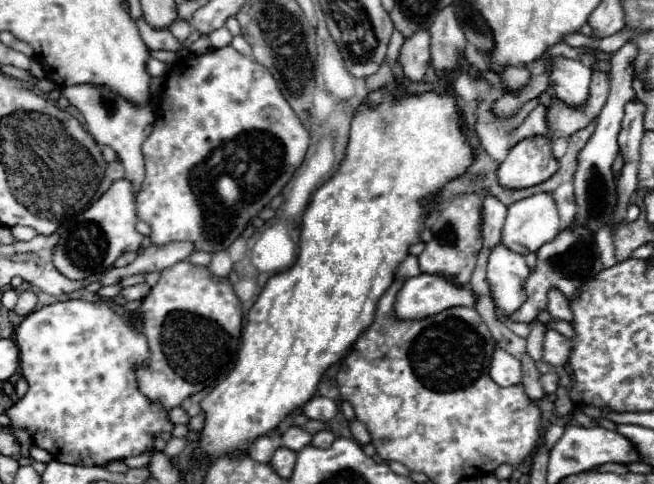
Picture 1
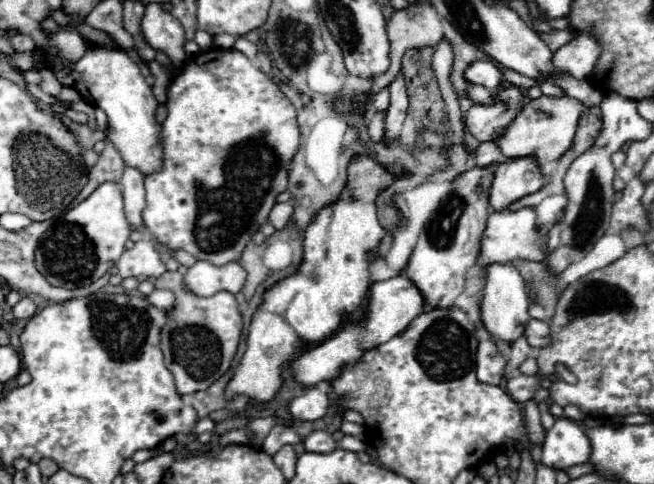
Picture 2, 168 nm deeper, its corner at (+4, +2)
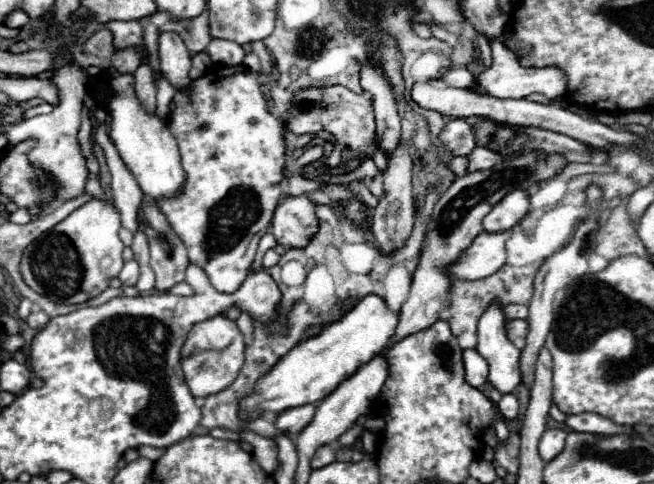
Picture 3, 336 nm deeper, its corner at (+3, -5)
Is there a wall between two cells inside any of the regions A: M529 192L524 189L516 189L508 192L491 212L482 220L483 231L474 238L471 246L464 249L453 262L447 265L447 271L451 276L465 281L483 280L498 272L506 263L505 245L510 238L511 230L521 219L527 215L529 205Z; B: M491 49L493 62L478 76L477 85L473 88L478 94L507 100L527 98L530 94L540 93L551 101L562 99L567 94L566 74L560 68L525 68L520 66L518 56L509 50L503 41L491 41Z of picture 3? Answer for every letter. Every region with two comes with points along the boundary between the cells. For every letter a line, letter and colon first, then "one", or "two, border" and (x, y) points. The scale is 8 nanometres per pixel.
A: two, border (483, 231), (485, 230), (490, 233), (496, 233), (499, 230), (510, 231)
B: one

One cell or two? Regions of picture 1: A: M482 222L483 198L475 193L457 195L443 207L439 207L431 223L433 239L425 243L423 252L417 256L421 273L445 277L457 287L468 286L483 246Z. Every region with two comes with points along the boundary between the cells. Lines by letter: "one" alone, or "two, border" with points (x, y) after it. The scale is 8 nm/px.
A: one

